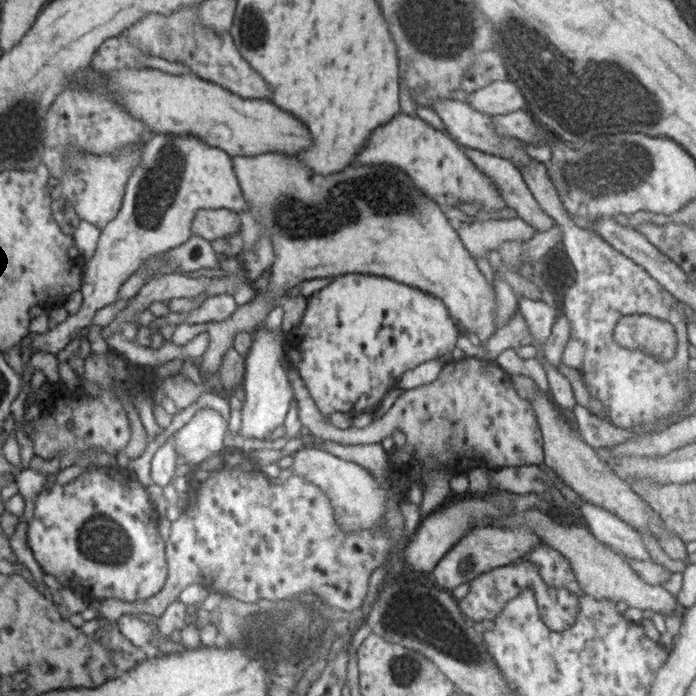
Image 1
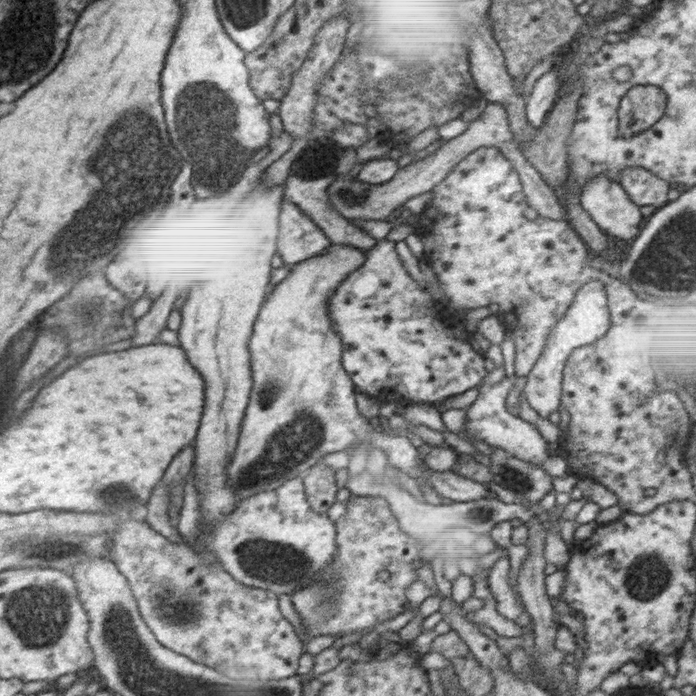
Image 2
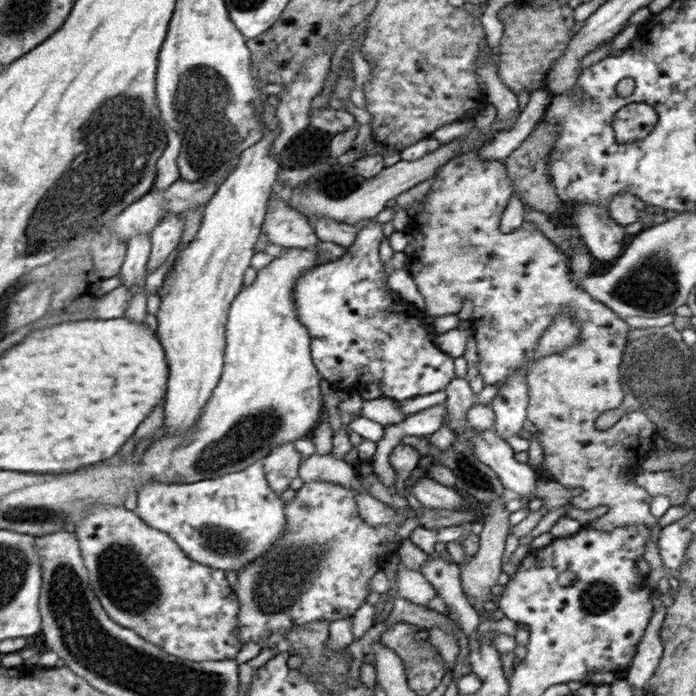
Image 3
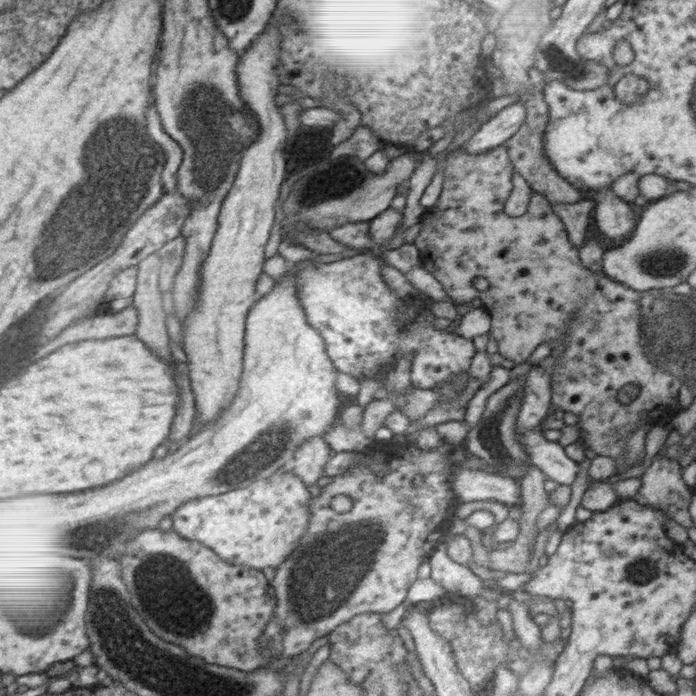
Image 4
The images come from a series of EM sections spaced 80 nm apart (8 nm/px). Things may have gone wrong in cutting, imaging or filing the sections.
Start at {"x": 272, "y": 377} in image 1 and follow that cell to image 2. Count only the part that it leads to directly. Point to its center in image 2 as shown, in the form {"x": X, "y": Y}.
{"x": 488, "y": 420}

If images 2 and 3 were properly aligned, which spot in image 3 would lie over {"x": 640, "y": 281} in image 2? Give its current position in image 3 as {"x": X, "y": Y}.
{"x": 617, "y": 299}

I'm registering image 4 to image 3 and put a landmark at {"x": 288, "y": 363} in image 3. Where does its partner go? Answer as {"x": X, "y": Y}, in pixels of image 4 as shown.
{"x": 309, "y": 364}

